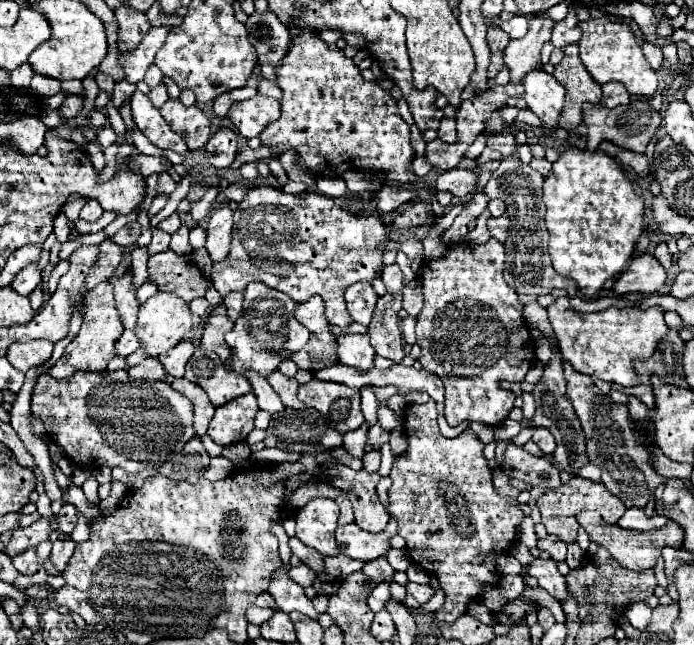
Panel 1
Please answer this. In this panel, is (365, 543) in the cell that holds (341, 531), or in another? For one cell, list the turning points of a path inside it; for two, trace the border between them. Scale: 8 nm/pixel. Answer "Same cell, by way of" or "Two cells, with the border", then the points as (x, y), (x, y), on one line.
Same cell, by way of (349, 537)

